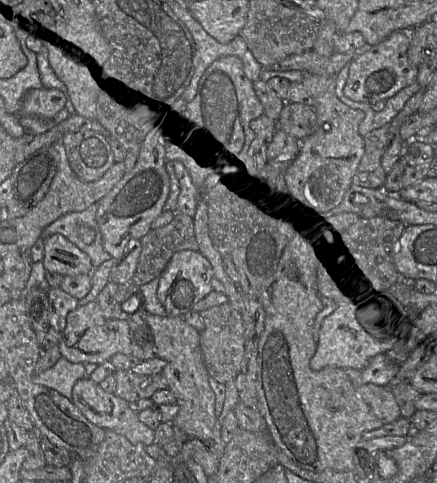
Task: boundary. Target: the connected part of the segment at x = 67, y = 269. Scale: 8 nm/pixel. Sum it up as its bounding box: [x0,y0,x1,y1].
[42,234,94,276]

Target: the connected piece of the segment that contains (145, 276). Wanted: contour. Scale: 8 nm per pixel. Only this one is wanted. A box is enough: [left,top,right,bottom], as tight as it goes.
[132,212,199,287]

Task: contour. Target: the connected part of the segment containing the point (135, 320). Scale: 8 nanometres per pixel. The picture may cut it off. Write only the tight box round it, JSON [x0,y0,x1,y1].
[112,302,155,361]

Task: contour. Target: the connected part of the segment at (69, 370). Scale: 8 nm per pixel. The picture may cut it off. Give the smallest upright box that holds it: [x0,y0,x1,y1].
[32,357,85,400]

